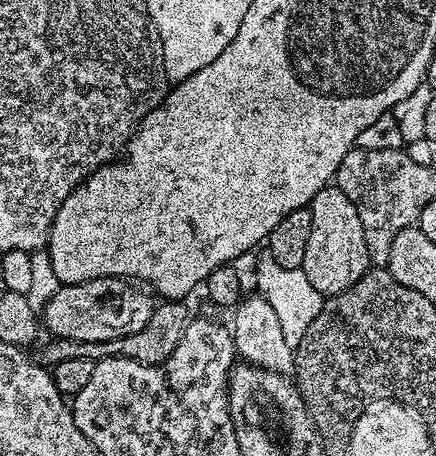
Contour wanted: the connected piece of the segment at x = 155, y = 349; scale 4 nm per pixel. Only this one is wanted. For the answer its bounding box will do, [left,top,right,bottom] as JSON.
[37,302,188,366]

